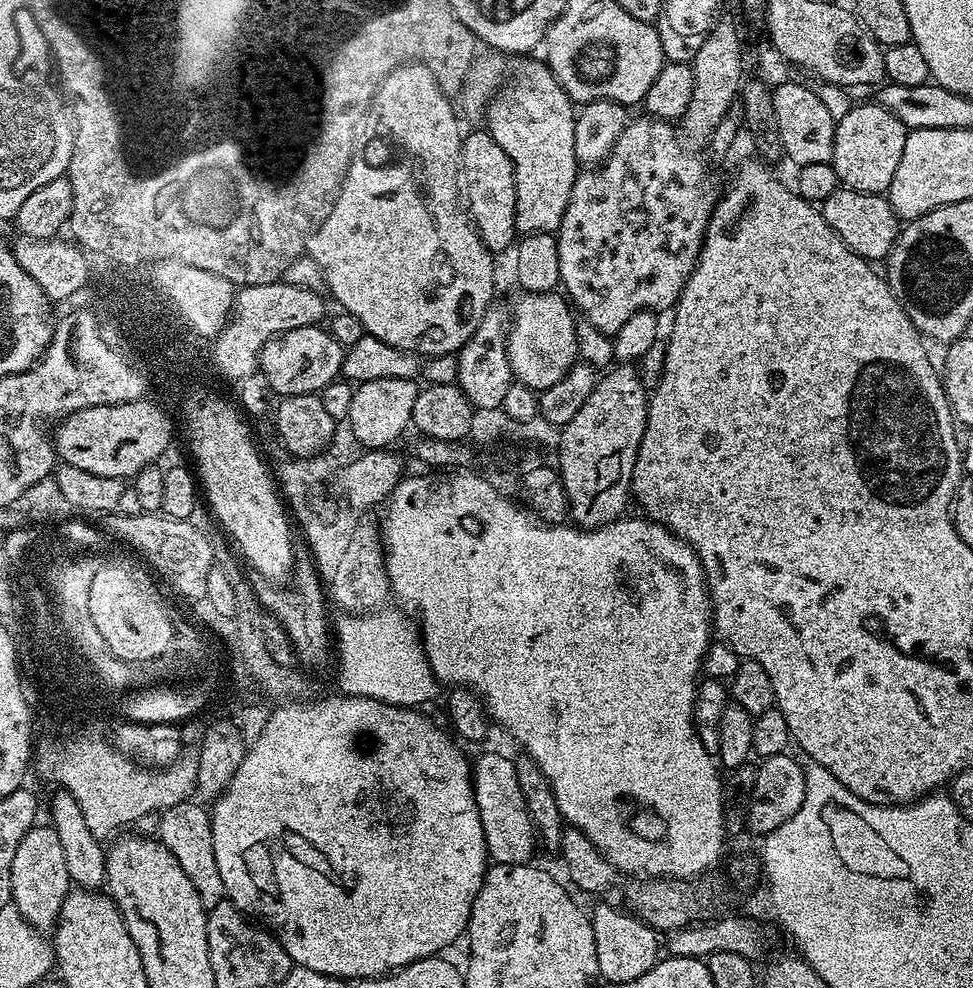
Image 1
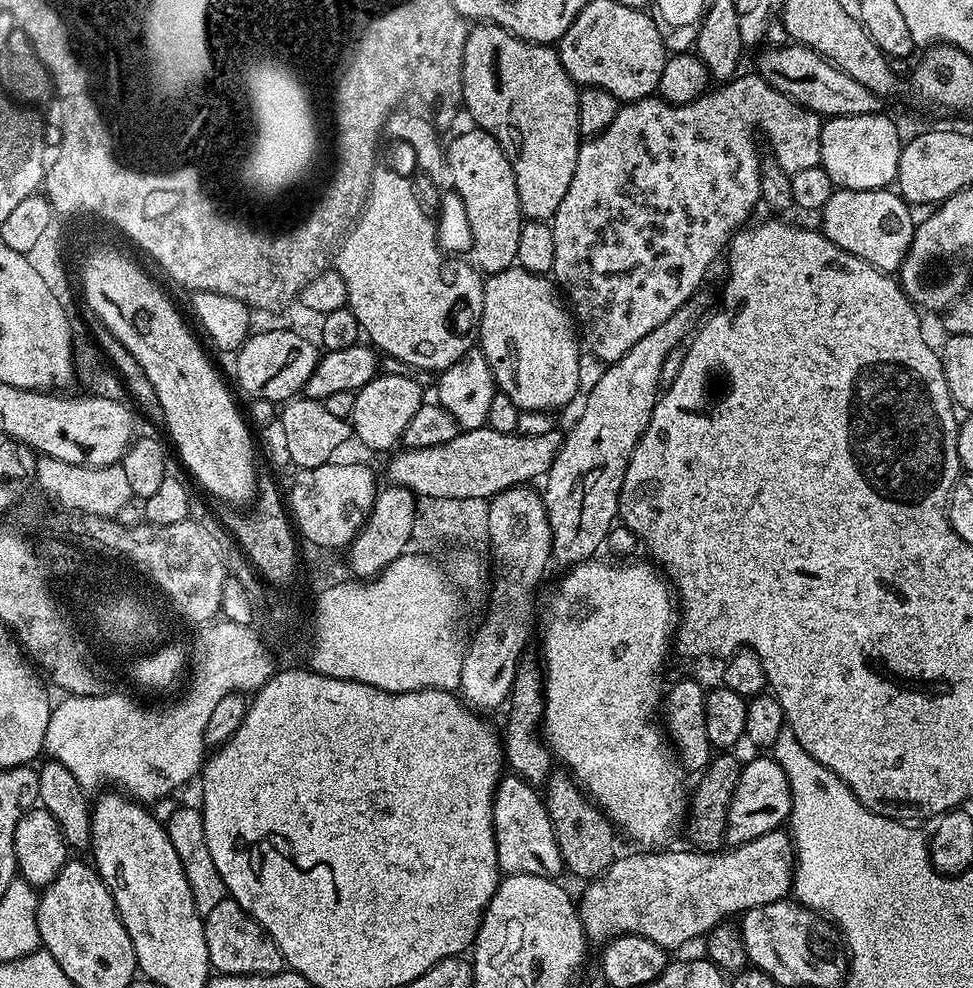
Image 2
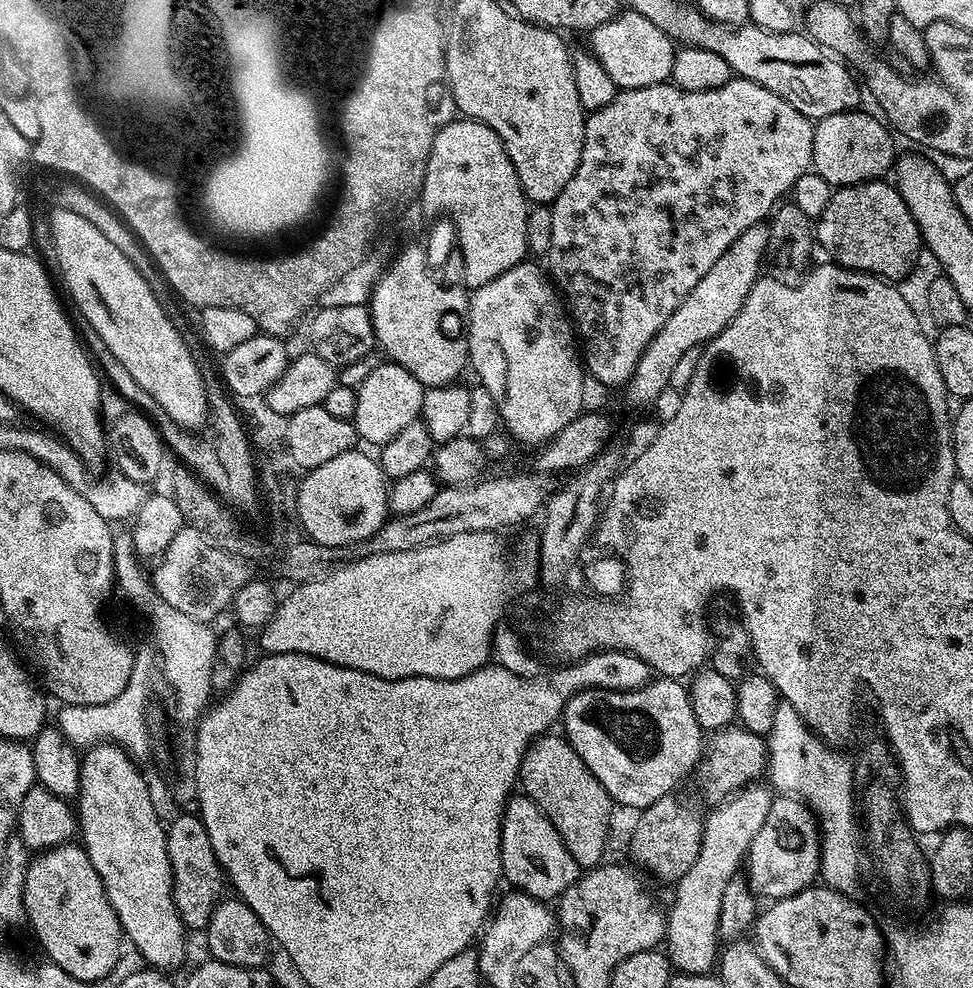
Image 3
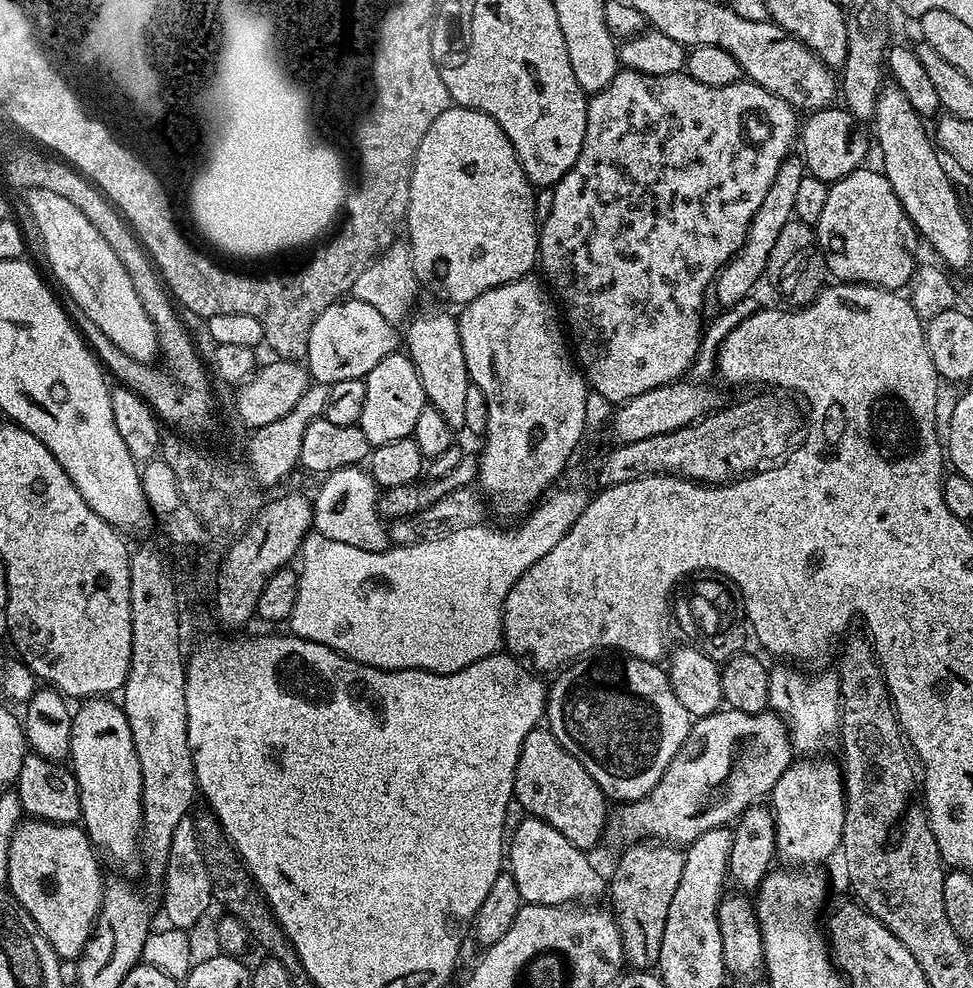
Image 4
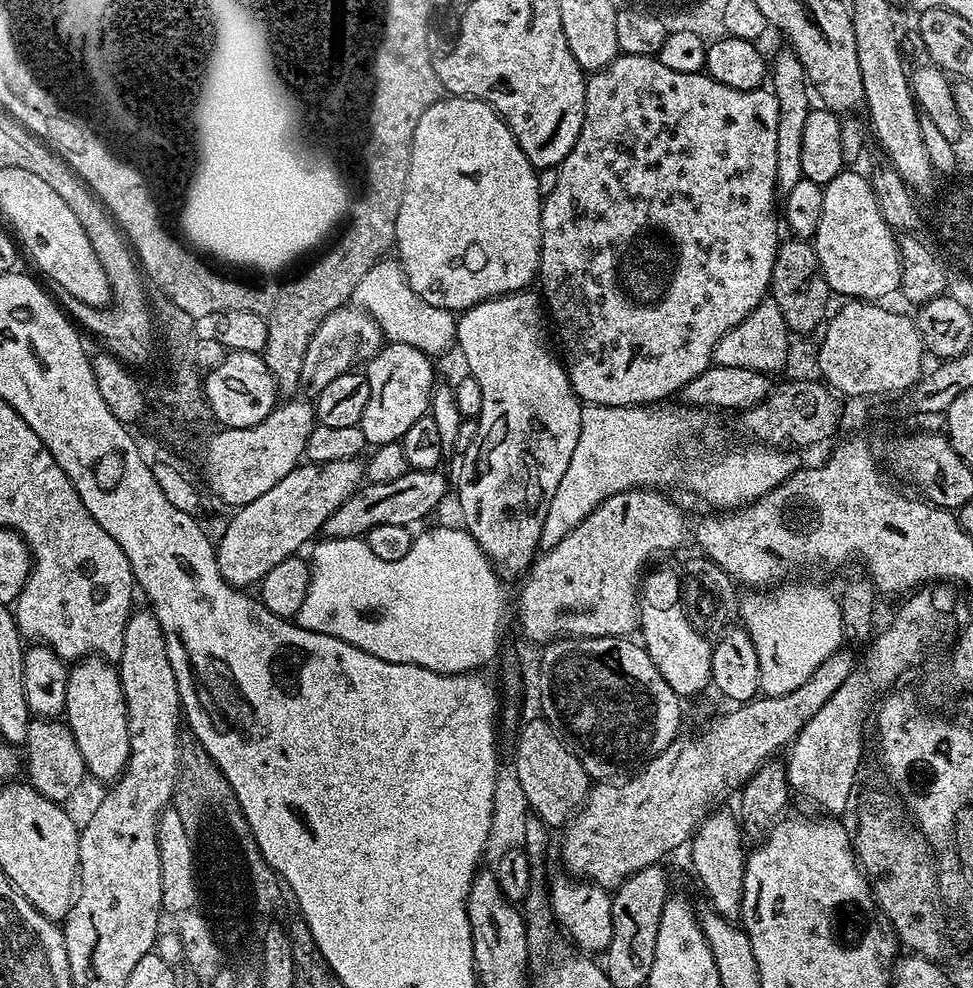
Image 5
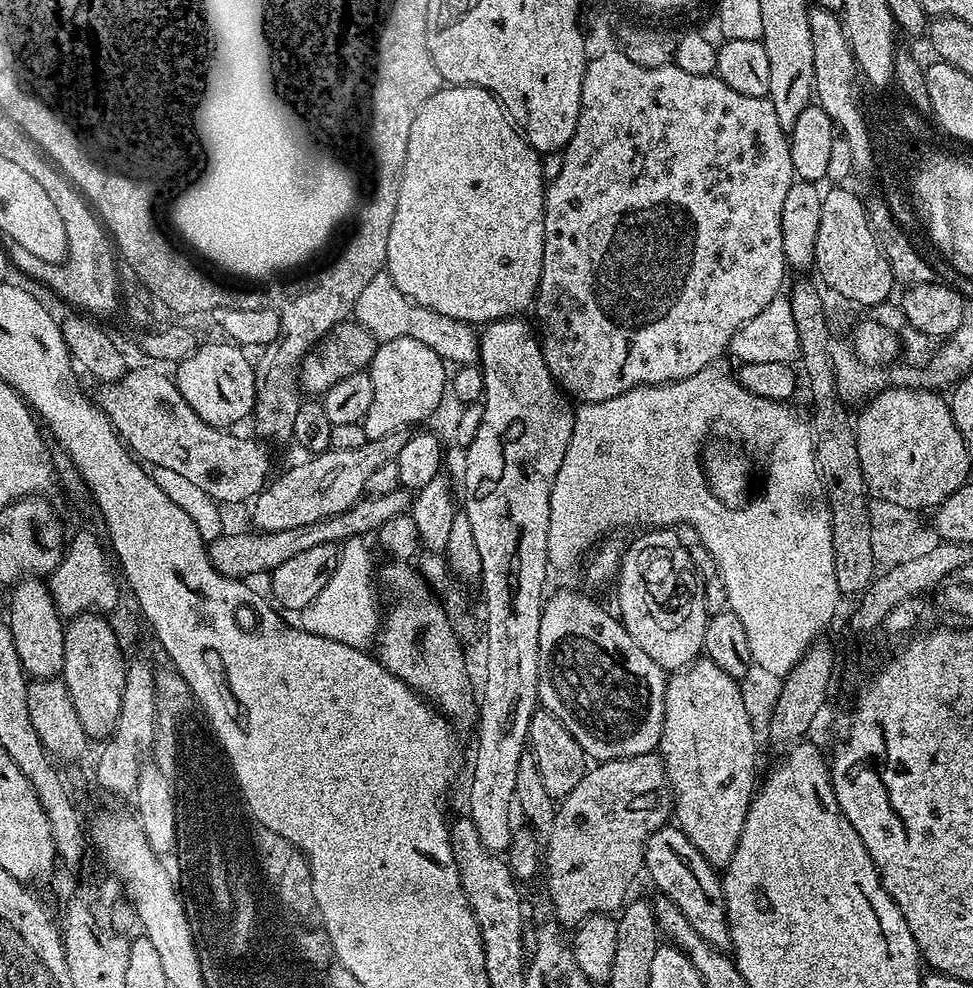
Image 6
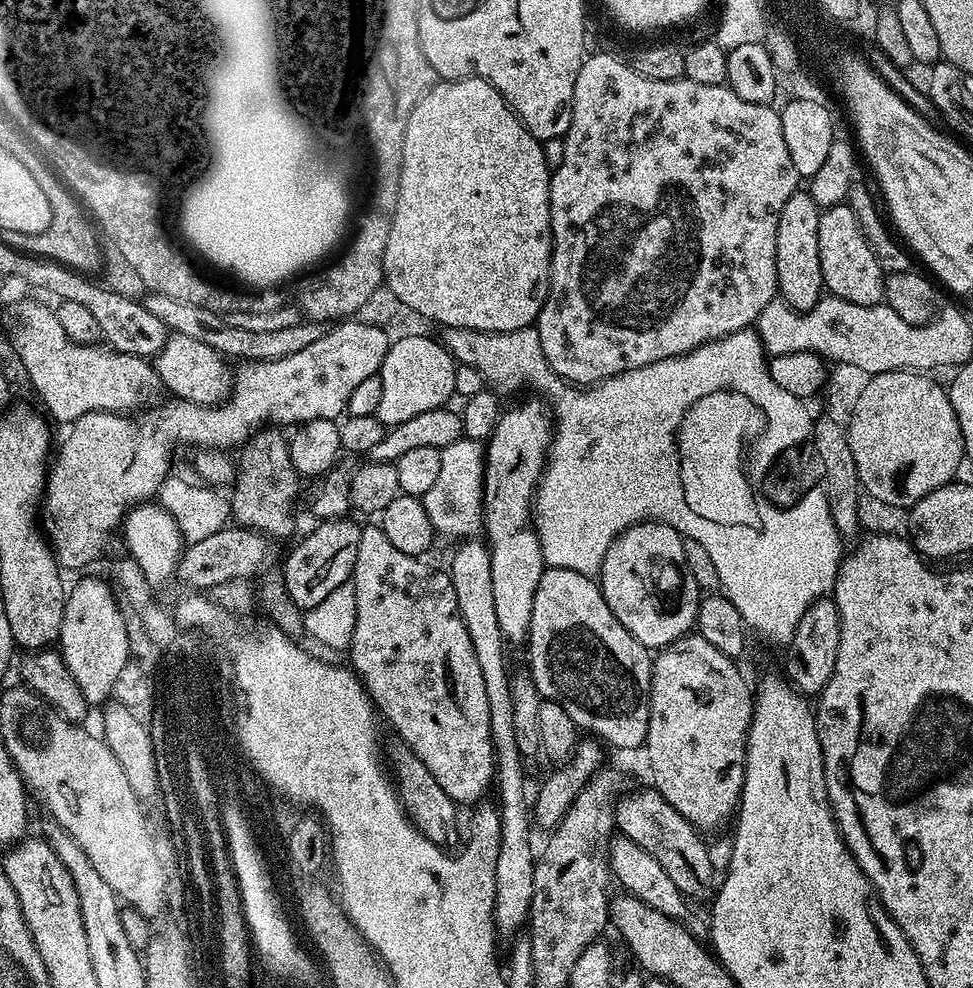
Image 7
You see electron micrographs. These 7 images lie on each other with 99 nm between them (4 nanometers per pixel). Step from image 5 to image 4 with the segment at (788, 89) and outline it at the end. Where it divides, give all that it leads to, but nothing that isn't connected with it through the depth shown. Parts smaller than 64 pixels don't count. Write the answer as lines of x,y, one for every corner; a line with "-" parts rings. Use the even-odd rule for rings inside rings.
790,154
786,157
782,166
778,168
778,174
774,174
774,182
770,182
770,190
766,190
766,198
762,198
762,206
758,206
758,214
754,214
750,222
744,245
716,274
714,296
716,292
716,300
720,303
721,309
730,308
742,299
753,295
752,287
759,280
765,279
770,250
774,250
774,242
778,239
782,226
786,226
786,222
790,222
795,217
794,202
804,175
806,175
804,157
800,154

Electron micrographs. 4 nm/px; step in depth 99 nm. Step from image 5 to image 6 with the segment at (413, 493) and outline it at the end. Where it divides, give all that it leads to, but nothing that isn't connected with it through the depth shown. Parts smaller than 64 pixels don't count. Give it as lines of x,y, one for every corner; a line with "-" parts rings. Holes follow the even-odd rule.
403,487
396,488
393,492
387,492
381,496
365,495
357,504
350,506
342,514
334,514
330,518
322,518
318,522
310,522
306,526
294,526
294,530
278,530
277,532
262,532
259,530
247,530
248,532
232,532
217,537
207,545
208,557
212,559
212,565
224,576
235,580
252,578
248,576
260,576
270,574
282,562
289,558
295,558
305,550
311,550
313,546
323,544
343,545
346,540
367,537
367,532
379,533
380,527
393,520
395,516
405,515
410,508
410,496

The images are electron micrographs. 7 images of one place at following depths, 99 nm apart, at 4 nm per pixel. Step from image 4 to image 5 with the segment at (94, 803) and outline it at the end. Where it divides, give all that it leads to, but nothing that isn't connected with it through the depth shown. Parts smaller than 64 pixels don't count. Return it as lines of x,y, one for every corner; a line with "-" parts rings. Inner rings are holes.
86,656
75,661
68,670
66,686
66,706
64,716
68,729
74,734
74,742
78,742
78,750
82,750
84,766
89,777
96,777
103,782
115,782
120,779
124,767
128,765
130,754
130,730
128,729
128,703
122,690
120,673
109,661
100,656

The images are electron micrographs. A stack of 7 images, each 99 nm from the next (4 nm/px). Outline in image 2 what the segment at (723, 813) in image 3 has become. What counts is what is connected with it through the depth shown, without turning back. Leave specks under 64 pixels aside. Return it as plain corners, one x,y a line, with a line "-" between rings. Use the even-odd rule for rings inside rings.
760,754
757,760
743,765
732,801
728,807
728,825
725,841
729,845
739,846
754,838
762,838
762,834
775,832
785,827
786,821
792,815
792,795
790,782
786,778
786,770
778,766
771,755

